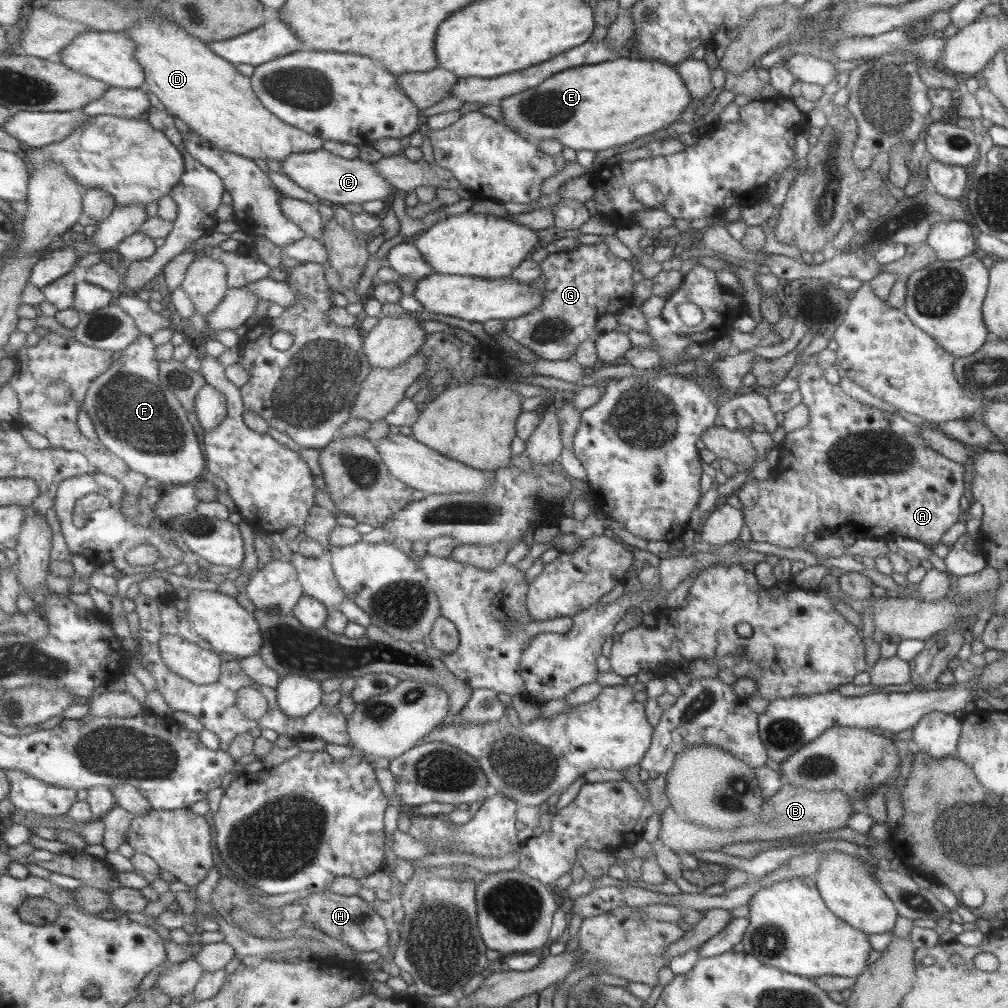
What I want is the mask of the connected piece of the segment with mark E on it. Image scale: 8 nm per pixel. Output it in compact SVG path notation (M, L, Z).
M625 55L597 64L563 69L539 86L504 98L495 110L508 128L527 136L536 143L541 140L557 140L563 147L572 148L574 151L597 152L614 146L620 147L649 132L667 127L679 118L688 100L687 89L677 74L675 65L661 60L639 59Z

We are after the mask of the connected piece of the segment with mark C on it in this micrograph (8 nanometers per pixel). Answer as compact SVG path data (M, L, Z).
M320 148L318 151L295 153L282 162L282 171L298 186L312 192L319 199L325 199L332 204L367 204L373 200L390 200L397 188L383 176L373 163L361 158L353 160L337 156Z

